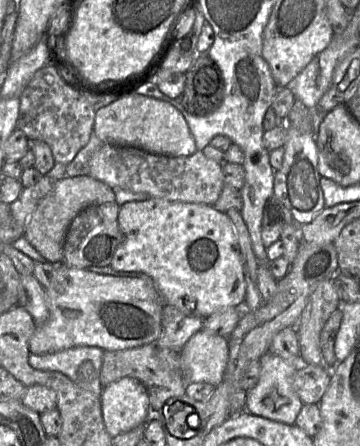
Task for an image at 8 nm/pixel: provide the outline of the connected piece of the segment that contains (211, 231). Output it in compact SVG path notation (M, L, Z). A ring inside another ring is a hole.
M151 197L148 200L129 201L123 204L119 210L118 222L120 230L123 234L123 240L118 245L111 261L111 267L114 270L141 272L151 277L157 286L165 304L172 305L189 316L199 316L205 319L208 316L226 308L242 308L244 306L246 283L238 238L233 224L225 212L219 212L211 205L182 203L169 201L163 198Z

